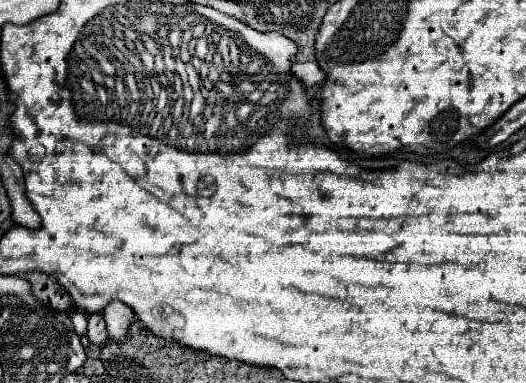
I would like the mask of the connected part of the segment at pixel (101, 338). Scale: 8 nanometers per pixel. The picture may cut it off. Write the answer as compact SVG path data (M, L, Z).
M91 314L89 316L89 328L87 328L87 338L93 344L105 344L109 340L107 336L107 328L103 324L103 316L101 314Z

